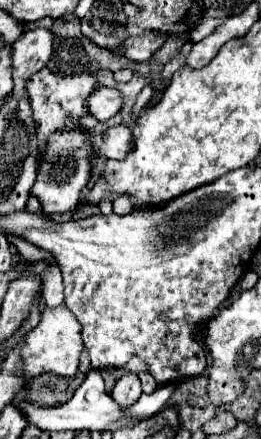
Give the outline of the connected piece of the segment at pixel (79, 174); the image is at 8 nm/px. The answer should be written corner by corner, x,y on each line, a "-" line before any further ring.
116,125
96,135
90,135
88,131
80,131
80,127
76,129
66,127
64,131
56,131
56,135
48,139
48,149
44,151
44,155
40,155
36,183
32,185
32,195
40,201
42,211
48,215
72,211
80,201
82,189
92,177
92,169
94,169
92,157
124,159
126,153
130,151
130,141
132,141
132,133
126,125

